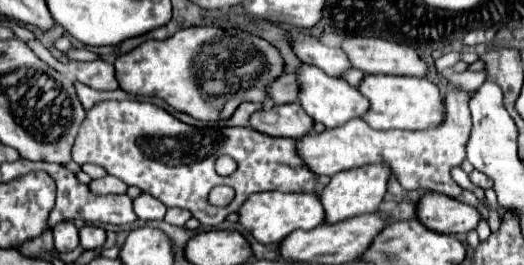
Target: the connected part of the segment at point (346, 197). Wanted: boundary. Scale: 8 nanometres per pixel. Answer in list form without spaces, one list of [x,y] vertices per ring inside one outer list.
[[[367,164],[365,168],[351,168],[349,172],[339,172],[337,176],[333,176],[331,182],[325,186],[325,190],[321,192],[327,224],[375,212],[387,192],[389,176],[391,176],[389,168],[381,168],[381,164]]]

